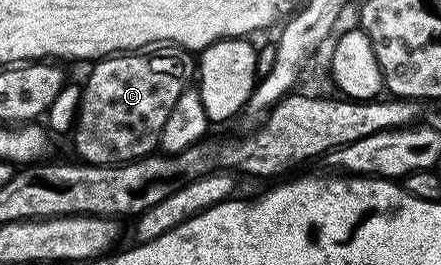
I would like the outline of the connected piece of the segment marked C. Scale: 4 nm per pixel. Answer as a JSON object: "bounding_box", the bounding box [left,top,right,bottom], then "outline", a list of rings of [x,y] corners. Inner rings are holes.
{"bounding_box":[72,47,196,165],"outline":[[[158,47],[153,51],[131,51],[103,57],[93,62],[89,66],[89,69],[90,74],[86,77],[86,85],[83,84],[81,86],[82,101],[78,104],[76,124],[72,130],[74,149],[82,156],[79,158],[87,165],[120,165],[123,161],[139,161],[141,157],[149,157],[159,148],[158,140],[160,139],[160,131],[164,131],[164,123],[168,120],[168,115],[172,115],[172,107],[176,107],[176,99],[180,99],[182,92],[191,84],[192,78],[196,73],[196,61],[189,49],[183,49],[181,47]]]}

